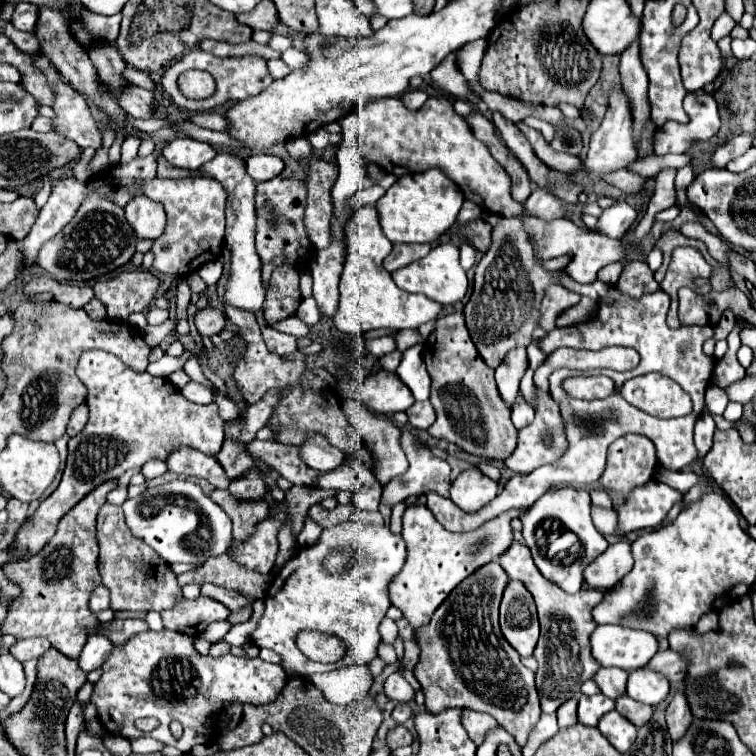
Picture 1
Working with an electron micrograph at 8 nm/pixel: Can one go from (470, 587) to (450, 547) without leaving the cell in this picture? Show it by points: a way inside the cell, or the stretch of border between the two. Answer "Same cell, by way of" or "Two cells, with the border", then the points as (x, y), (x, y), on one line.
Two cells, with the border (437, 609), (465, 578), (471, 577), (471, 574), (481, 569), (481, 566), (486, 566), (489, 562), (498, 561)

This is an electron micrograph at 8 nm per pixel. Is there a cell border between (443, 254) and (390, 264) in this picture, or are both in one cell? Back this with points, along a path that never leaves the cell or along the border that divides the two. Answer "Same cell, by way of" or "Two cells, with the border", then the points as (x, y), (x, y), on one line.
Two cells, with the border (392, 273), (399, 270), (399, 268), (404, 268), (405, 266), (411, 265), (413, 262), (419, 261), (421, 258), (424, 258), (432, 250), (433, 245)

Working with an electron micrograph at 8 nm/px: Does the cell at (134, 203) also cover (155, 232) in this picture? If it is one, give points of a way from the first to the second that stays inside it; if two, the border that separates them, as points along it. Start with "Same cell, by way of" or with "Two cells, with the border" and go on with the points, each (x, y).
Same cell, by way of (143, 207)

